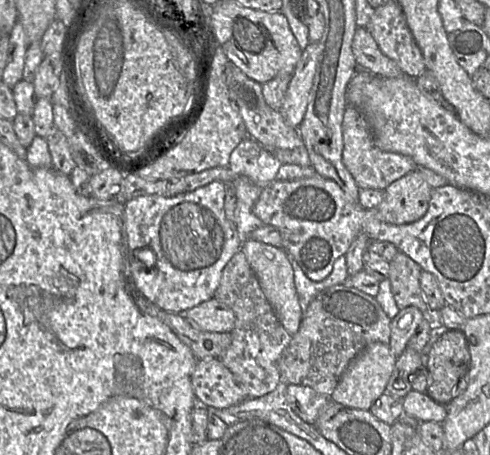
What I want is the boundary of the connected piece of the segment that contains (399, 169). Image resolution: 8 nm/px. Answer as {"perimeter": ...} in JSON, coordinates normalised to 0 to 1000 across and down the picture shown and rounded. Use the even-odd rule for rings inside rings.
{"perimeter":[[[731,152],[710,182],[706,198],[708,231],[700,253],[700,336],[698,354],[735,415],[784,420],[800,400],[851,371],[847,354],[831,341],[788,334],[763,312],[757,275],[741,246],[741,193],[761,169],[743,152]]]}

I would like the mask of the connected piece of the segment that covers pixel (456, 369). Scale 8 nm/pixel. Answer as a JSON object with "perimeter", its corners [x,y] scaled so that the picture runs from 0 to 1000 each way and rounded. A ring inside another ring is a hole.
{"perimeter":[[[904,723],[865,776],[865,813],[876,829],[869,864],[892,886],[912,890],[959,802],[951,741],[941,723]]]}

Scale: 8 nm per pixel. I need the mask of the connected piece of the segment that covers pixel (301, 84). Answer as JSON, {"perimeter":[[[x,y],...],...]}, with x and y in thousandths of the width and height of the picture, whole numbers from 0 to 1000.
{"perimeter":[[[631,95],[616,112],[569,242],[586,275],[608,284],[631,222],[651,125],[651,95]]]}

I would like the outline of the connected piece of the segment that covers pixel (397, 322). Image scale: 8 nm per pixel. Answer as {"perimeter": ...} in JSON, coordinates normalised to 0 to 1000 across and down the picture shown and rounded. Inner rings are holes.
{"perimeter":[[[845,673],[818,679],[798,701],[798,732],[794,765],[810,787],[822,776],[853,714],[867,697],[867,688]]]}

